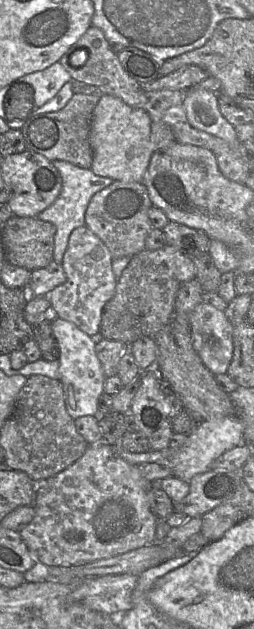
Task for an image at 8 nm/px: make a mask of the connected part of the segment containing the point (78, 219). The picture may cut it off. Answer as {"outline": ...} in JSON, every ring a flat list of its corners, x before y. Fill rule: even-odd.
{"outline":[[54,160,50,162,52,162,62,177,62,189,55,202,39,213,37,218,56,226,53,260,61,263,68,247,70,234,74,229,86,225,85,213,92,196,109,186,114,180,98,176,94,174,90,168,80,168,64,160]]}

